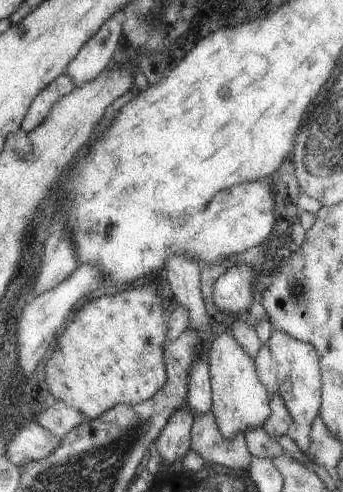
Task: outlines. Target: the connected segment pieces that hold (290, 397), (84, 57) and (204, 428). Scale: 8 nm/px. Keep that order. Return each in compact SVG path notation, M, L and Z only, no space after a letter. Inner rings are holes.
M273 330L269 341L267 342L272 359L278 366L278 375L281 379L281 398L288 408L292 418L292 425L287 435L298 445L304 454L311 448L311 428L317 419L316 414L320 409L320 386L323 386L323 380L320 380L320 370L318 362L319 354L312 344L298 341L284 332Z
M112 15L94 36L84 44L78 55L66 68L66 76L70 76L76 84L94 80L102 70L110 66L114 52L121 46L120 37L123 28L119 15Z
M212 410L195 415L191 428L191 449L208 464L218 464L232 470L249 471L252 454L248 451L245 434L224 437Z

